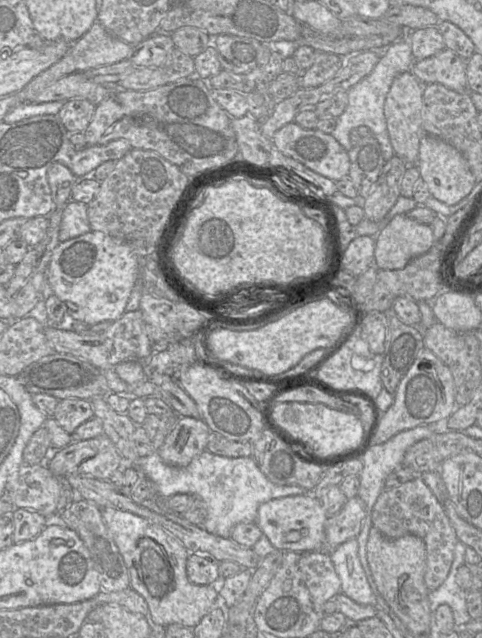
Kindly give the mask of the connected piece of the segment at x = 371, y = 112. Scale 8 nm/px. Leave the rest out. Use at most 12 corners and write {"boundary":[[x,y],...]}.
{"boundary":[[408,40],[382,52],[371,73],[348,90],[331,133],[346,151],[366,126],[385,161],[395,156],[384,114],[394,79],[410,70]]}

